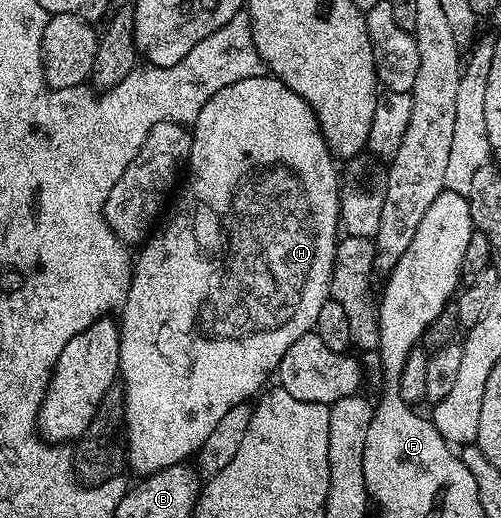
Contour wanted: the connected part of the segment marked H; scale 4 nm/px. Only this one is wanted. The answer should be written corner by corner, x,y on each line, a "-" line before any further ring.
264,76
262,78
246,78
245,80
237,80
237,84
229,84
228,86
220,86
217,93
204,106
199,107
199,115
196,116
191,130
191,157
189,159
191,165
191,175
187,178
187,183
178,191
179,199
175,202
175,211
167,218
167,223
163,226
163,231
152,233
150,237
142,243
143,251
137,254
133,262
131,271
131,287
127,293
127,299
123,302
121,313
123,319
118,319
119,339
121,340
121,352
119,353
119,373
121,375
121,385
123,387
123,415
127,418
127,460
130,469
136,470
136,475
146,476
148,474
156,474
158,470
164,470
170,466
178,466
186,463
190,456
198,455
201,444
205,440
205,436
209,436
209,432
213,432
213,428
217,425
217,420
221,420
221,416
225,416
225,412
229,412
229,408
237,408
237,404
242,402
250,403
268,385
267,377
274,375
278,371
281,360
285,356
285,352
289,352
289,348
293,348
293,344
297,344
297,340
301,340
301,336
312,333
315,329
315,321
321,312
321,304
328,302
331,296
331,277
333,276
333,268
335,264
335,247
337,239
341,234
341,181
339,182
339,170
336,159
328,148
327,142
323,139
323,133
319,127
317,116
313,112
313,108
301,96
297,96
297,92
290,90
279,78
274,76

